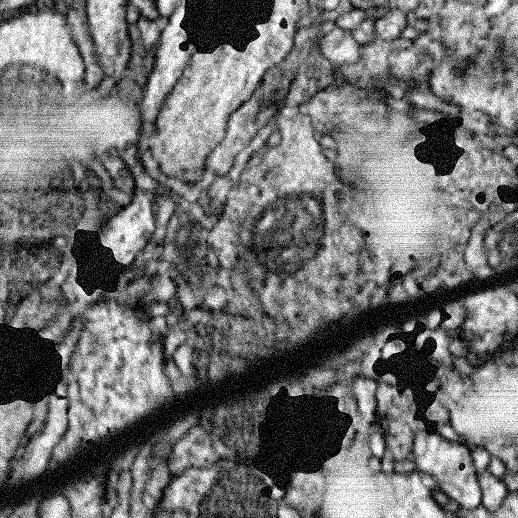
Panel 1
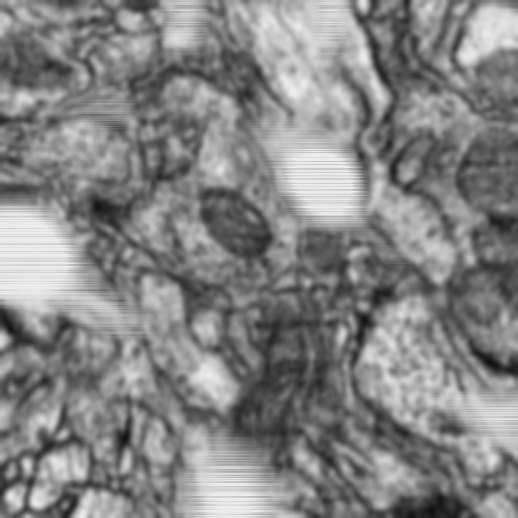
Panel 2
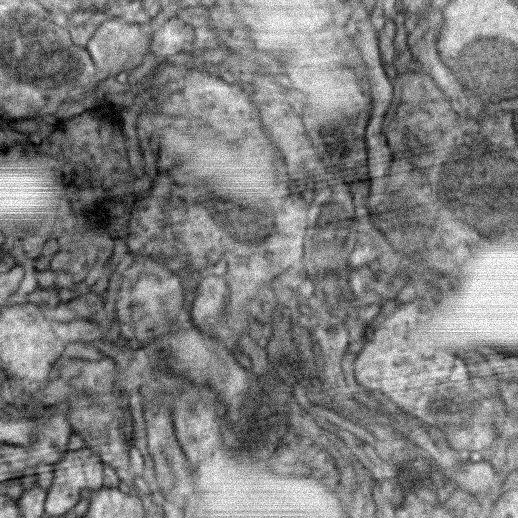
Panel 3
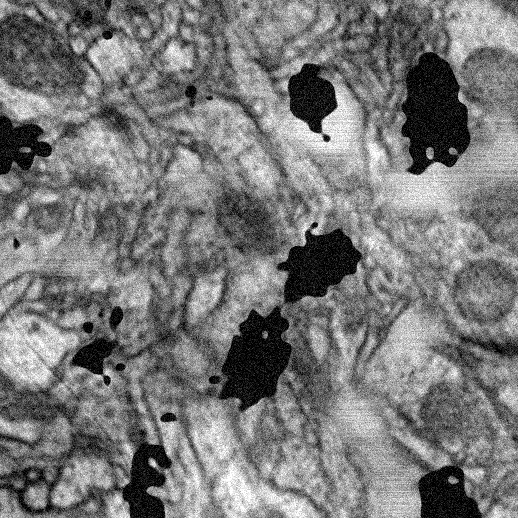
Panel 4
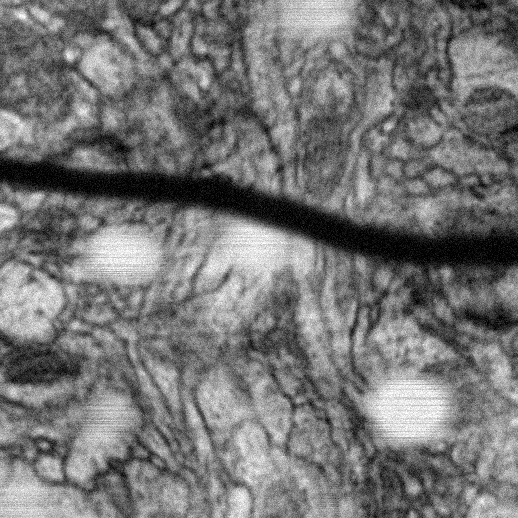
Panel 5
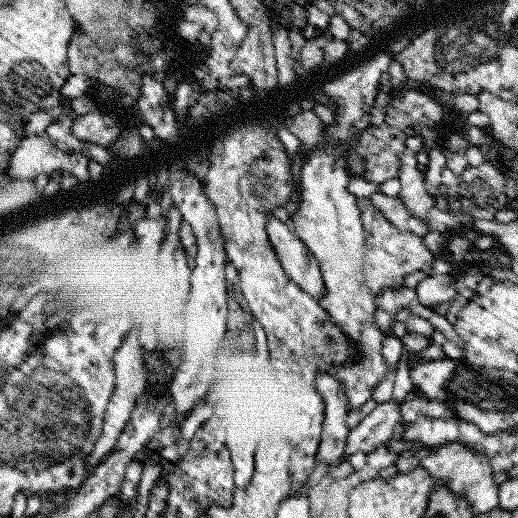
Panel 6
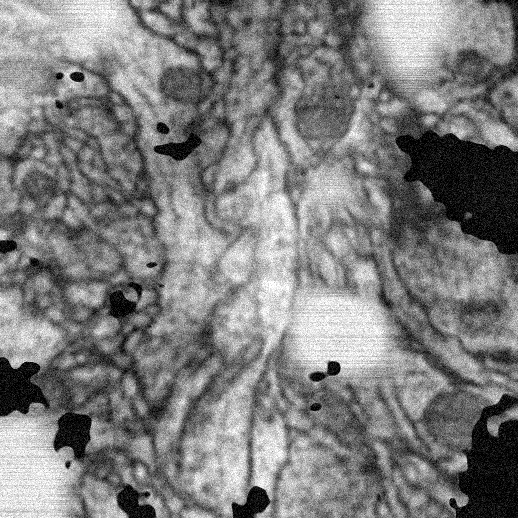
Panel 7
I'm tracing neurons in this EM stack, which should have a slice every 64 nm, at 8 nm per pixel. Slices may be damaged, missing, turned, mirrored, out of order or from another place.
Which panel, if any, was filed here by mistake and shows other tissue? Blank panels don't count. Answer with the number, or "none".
none

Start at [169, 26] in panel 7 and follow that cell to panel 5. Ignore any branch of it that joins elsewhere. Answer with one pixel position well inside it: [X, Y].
[148, 38]

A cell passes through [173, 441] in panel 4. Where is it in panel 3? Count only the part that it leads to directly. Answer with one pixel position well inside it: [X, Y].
[157, 429]

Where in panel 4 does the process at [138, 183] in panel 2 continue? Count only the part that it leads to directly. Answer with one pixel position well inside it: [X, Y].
[140, 150]

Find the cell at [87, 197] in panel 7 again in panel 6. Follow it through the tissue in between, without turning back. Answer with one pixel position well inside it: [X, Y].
[391, 253]

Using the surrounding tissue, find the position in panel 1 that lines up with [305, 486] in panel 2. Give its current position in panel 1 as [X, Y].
[184, 442]

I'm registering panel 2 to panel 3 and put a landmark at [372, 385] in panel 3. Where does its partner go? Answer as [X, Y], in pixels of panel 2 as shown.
[370, 395]

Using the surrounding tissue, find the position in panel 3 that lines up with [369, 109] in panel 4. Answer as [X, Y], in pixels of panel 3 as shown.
[374, 105]

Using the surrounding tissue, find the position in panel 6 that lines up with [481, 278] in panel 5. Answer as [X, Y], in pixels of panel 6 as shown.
[11, 287]

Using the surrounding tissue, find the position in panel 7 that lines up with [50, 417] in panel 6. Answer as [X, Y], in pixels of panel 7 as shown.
[464, 420]

